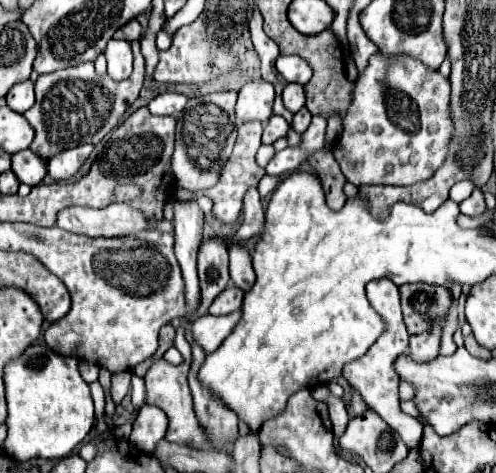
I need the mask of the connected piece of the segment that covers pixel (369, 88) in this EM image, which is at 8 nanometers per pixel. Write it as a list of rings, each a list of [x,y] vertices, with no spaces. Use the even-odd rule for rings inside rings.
[[[380,53],[370,59],[366,71],[358,77],[354,87],[352,105],[344,117],[344,133],[334,145],[334,157],[338,159],[344,177],[354,185],[414,185],[430,179],[434,171],[444,163],[446,143],[452,135],[450,119],[450,81],[438,71],[422,67],[416,59],[382,57]]]

